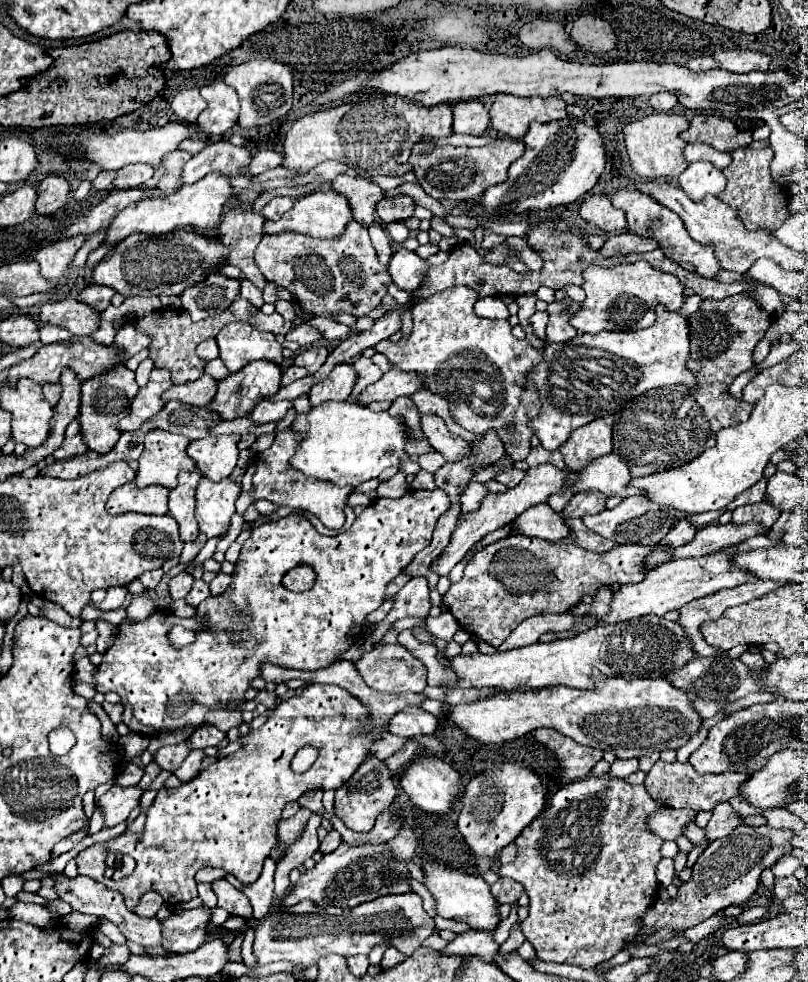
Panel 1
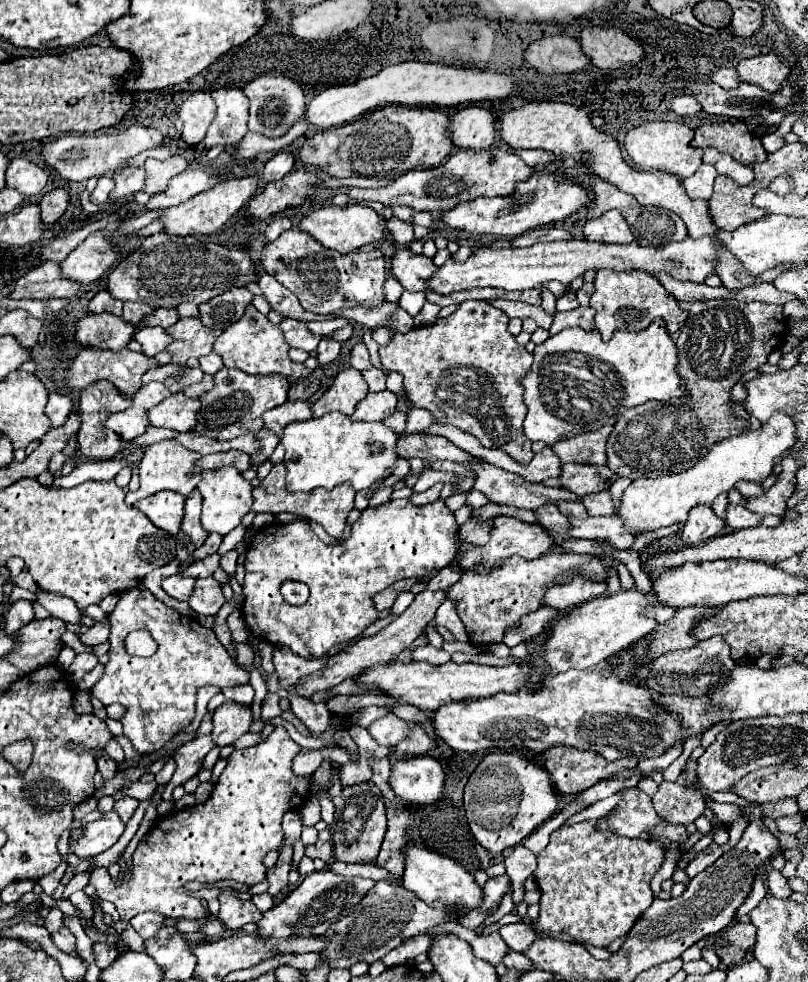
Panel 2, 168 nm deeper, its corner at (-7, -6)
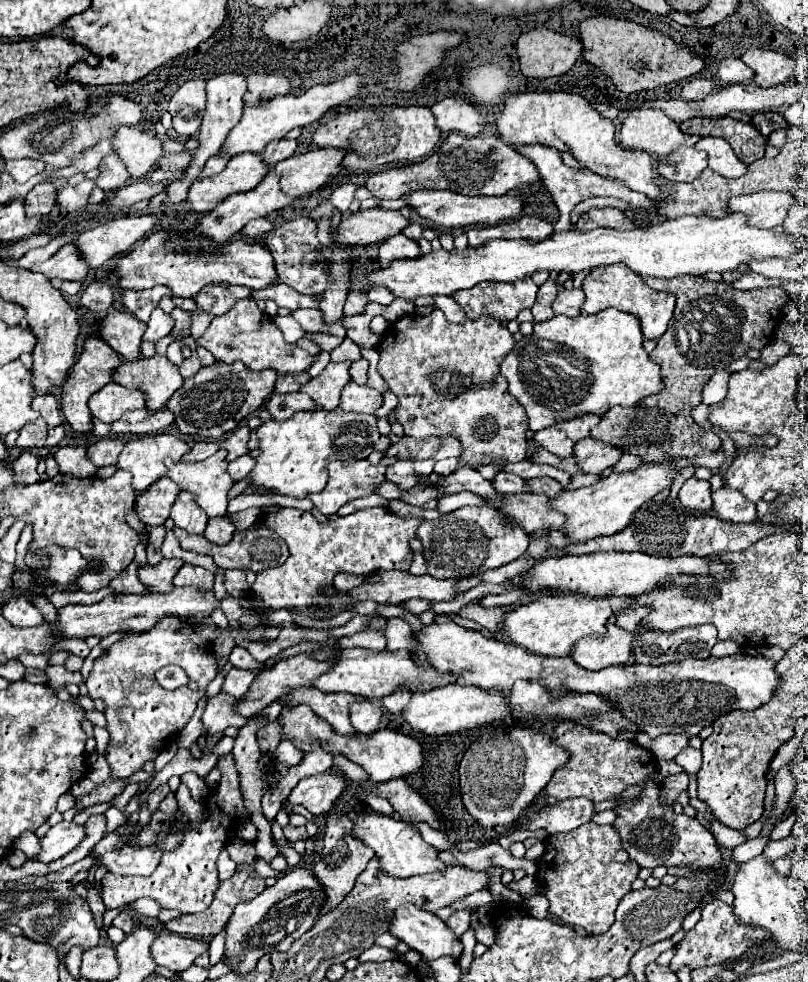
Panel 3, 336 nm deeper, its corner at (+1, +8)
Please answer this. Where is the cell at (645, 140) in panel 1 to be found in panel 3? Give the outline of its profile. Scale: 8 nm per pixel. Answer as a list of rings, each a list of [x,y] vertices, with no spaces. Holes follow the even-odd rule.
[[[637,109],[621,125],[621,145],[633,151],[647,151],[655,155],[667,155],[679,149],[679,145],[693,147],[699,137],[683,133],[679,123],[669,119],[661,109]]]

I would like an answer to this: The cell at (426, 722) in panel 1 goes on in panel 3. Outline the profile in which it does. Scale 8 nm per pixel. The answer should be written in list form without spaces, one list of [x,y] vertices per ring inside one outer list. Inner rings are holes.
[[[355,703],[349,709],[351,723],[359,733],[371,735],[381,727],[383,721],[383,711],[377,703]]]

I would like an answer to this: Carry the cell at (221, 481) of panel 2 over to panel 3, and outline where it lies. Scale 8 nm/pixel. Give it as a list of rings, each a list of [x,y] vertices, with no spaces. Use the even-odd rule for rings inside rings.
[[[215,453],[205,461],[179,461],[171,465],[167,477],[177,481],[179,489],[191,489],[207,517],[223,517],[227,515],[229,489],[235,483],[227,473],[227,465],[223,453]]]

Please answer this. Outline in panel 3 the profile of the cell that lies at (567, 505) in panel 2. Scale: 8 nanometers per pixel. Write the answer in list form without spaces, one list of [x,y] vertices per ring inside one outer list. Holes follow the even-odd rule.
[[[535,477],[535,479],[529,479],[527,483],[529,483],[531,493],[547,495],[547,497],[551,497],[551,499],[559,497],[559,493],[563,491],[561,483],[559,483],[559,481],[555,481],[555,479],[551,479],[551,477]]]

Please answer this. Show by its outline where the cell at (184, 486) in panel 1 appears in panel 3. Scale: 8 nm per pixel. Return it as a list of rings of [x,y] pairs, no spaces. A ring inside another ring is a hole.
[[[181,491],[177,501],[171,507],[171,519],[175,521],[175,527],[201,535],[205,531],[205,525],[207,525],[209,517],[205,515],[203,509],[199,509],[193,493]]]

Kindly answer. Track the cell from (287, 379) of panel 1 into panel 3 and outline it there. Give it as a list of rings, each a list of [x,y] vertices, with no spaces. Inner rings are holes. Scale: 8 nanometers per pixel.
[[[303,371],[303,373],[297,373],[297,375],[279,375],[277,377],[277,383],[275,383],[275,391],[277,393],[293,393],[293,391],[299,391],[301,385],[305,385],[309,381],[309,373]]]

